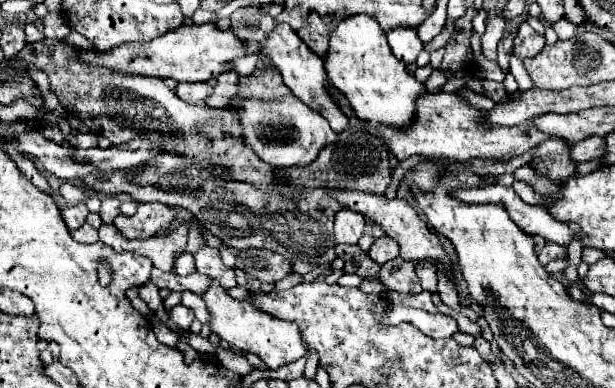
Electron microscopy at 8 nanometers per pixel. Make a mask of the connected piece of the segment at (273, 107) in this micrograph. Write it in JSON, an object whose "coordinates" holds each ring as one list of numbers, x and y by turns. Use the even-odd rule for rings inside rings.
{"coordinates":[[284,96,276,100,262,100,262,98,230,98,230,108,238,112,238,124,242,126,244,144,260,156,272,168,290,168,290,166,308,166,316,160,318,152,336,140,328,120,320,116,316,110,306,106,296,96]]}

